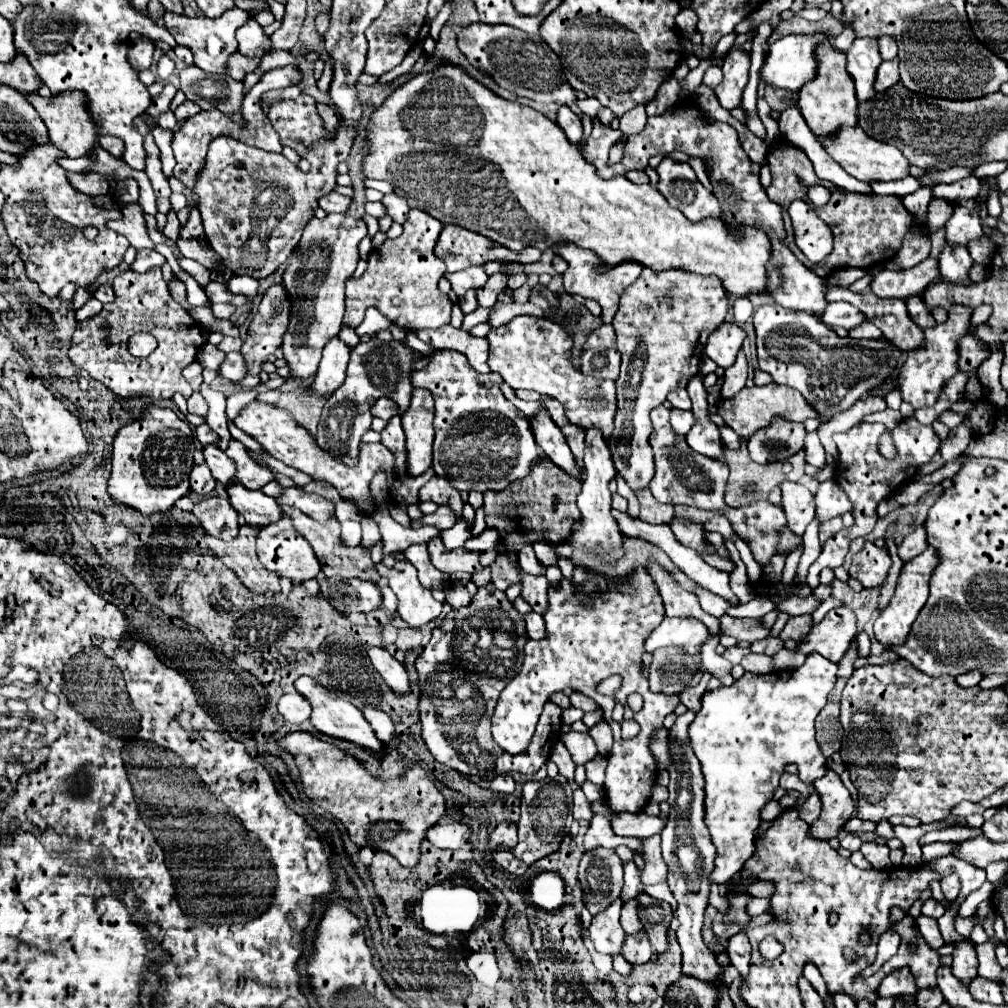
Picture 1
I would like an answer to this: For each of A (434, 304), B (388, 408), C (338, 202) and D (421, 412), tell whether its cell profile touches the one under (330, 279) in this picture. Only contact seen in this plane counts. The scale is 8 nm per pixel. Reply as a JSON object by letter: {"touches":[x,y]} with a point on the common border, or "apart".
{"A":{"touches":[345,300]},"B":"apart","C":{"touches":[336,212]},"D":"apart"}

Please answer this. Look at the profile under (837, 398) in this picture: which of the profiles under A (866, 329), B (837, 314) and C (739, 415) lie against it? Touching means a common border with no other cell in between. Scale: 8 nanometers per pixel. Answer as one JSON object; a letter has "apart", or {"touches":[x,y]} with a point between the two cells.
{"A":{"touches":[864,338]},"B":{"touches":[821,320]},"C":{"touches":[800,393]}}

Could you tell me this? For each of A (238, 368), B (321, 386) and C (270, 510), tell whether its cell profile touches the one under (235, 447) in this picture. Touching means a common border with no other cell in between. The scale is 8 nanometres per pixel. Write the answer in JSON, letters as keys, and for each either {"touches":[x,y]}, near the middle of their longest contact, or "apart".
{"A":"apart","B":"apart","C":{"touches":[247,487]}}

